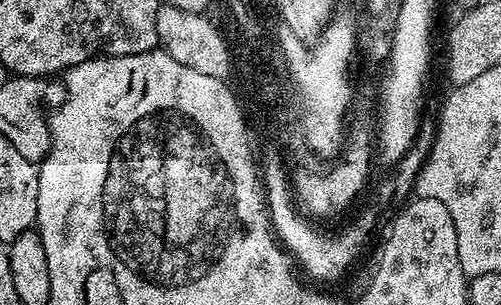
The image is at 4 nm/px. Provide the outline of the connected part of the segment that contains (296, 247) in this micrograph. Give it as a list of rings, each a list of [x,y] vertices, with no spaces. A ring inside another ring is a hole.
[[[442,98],[426,100],[425,111],[422,114],[421,124],[417,137],[411,148],[406,151],[399,162],[394,164],[393,173],[388,177],[387,181],[378,185],[371,201],[368,203],[365,214],[358,214],[355,218],[357,225],[353,227],[351,235],[347,233],[345,237],[339,239],[325,239],[319,237],[317,233],[313,233],[314,224],[311,224],[304,216],[298,212],[279,211],[271,212],[270,217],[273,221],[274,232],[277,234],[278,240],[282,246],[298,261],[298,264],[303,265],[304,269],[315,279],[319,279],[325,283],[338,284],[341,279],[339,273],[343,270],[343,265],[349,263],[353,259],[353,255],[359,251],[367,229],[372,222],[378,222],[383,209],[393,203],[402,204],[408,200],[414,192],[417,177],[421,173],[422,167],[425,165],[427,158],[430,157],[431,147],[434,146],[434,141],[437,138],[439,116],[442,113],[444,100]],[[302,217],[302,218],[301,218]],[[307,221],[307,222],[306,222]]]

